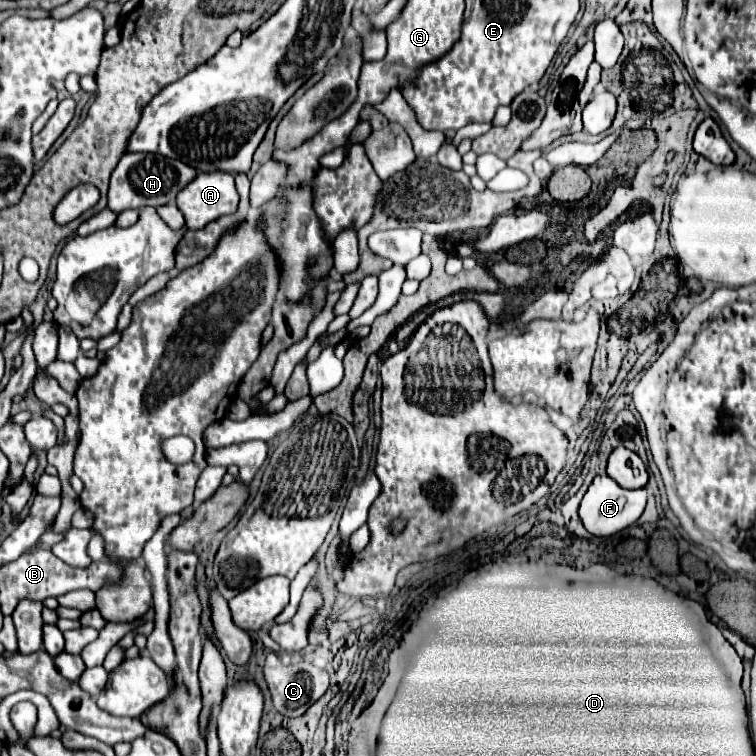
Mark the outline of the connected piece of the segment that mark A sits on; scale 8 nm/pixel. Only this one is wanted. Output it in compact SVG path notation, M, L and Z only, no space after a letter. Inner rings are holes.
M215 170L215 172L199 172L179 194L177 194L177 206L185 216L185 224L191 230L199 230L205 228L209 222L227 216L227 214L235 214L237 212L237 204L239 204L239 194L235 188L235 180L233 174L223 172L223 170Z

